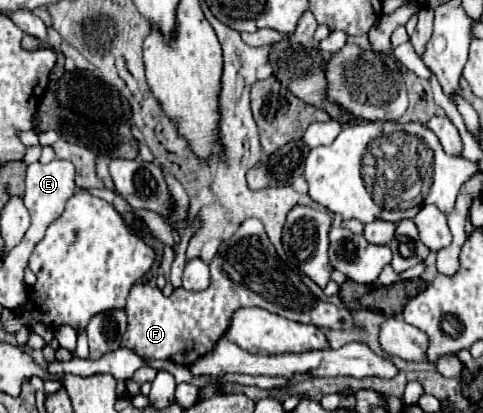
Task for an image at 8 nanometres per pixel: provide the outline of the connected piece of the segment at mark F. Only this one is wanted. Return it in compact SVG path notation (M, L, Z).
M256 218L244 220L238 232L230 240L222 242L218 254L210 262L210 276L212 282L206 290L188 292L184 288L176 288L168 298L162 296L158 288L136 284L130 290L124 308L128 314L128 328L122 338L122 346L142 358L160 358L190 366L198 356L214 348L216 340L226 332L226 326L230 326L230 314L238 306L260 306L288 320L306 320L308 324L330 330L354 328L350 310L318 300L304 286L300 276L292 274L292 270L278 258L262 222Z

